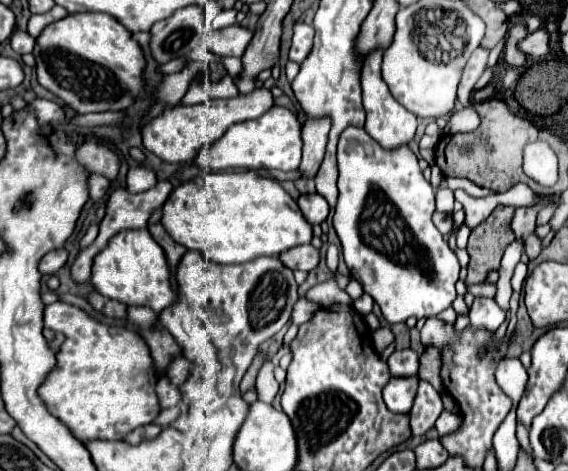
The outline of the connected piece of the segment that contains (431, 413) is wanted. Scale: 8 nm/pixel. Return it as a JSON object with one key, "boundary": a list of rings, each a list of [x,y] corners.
{"boundary":[[[420,381],[418,395],[414,399],[414,407],[410,409],[410,427],[412,435],[422,437],[428,429],[434,427],[438,415],[442,413],[442,399],[440,393],[426,381]]]}

